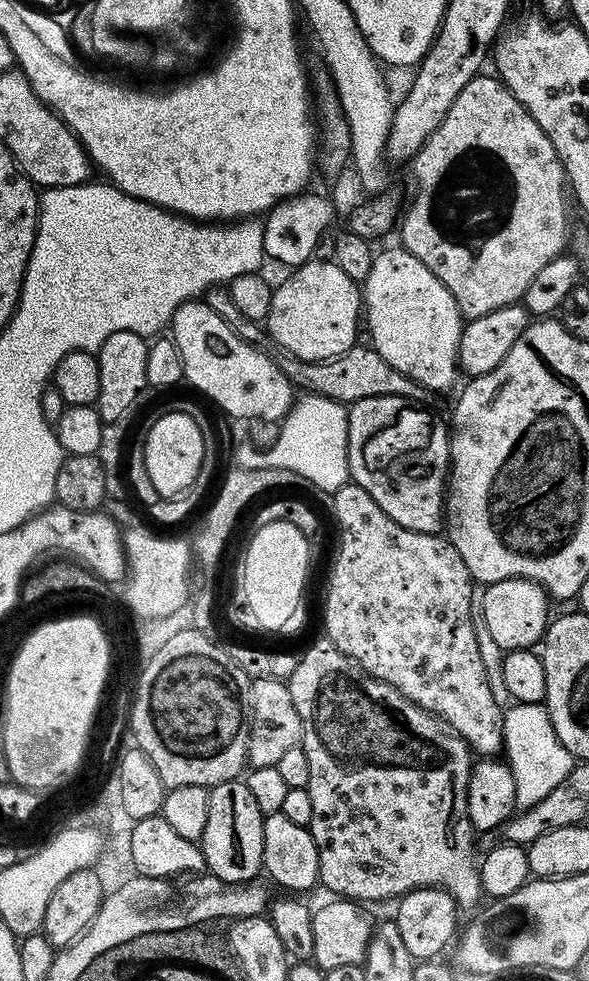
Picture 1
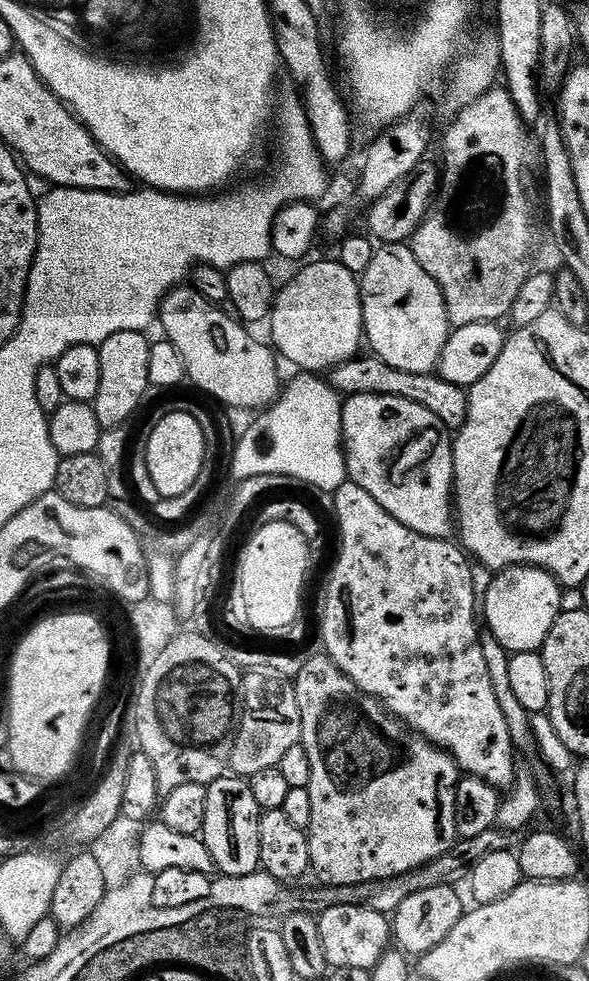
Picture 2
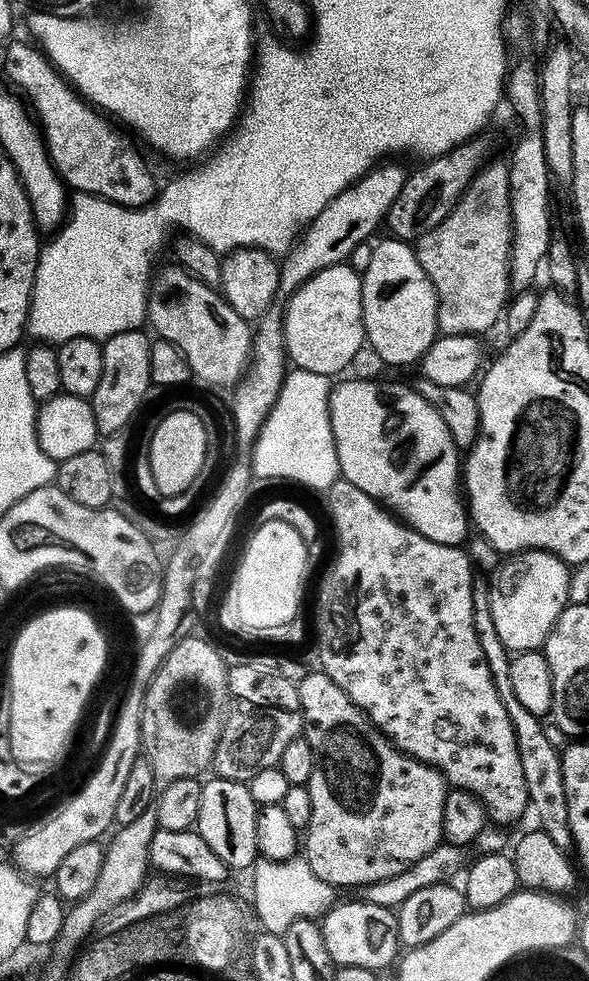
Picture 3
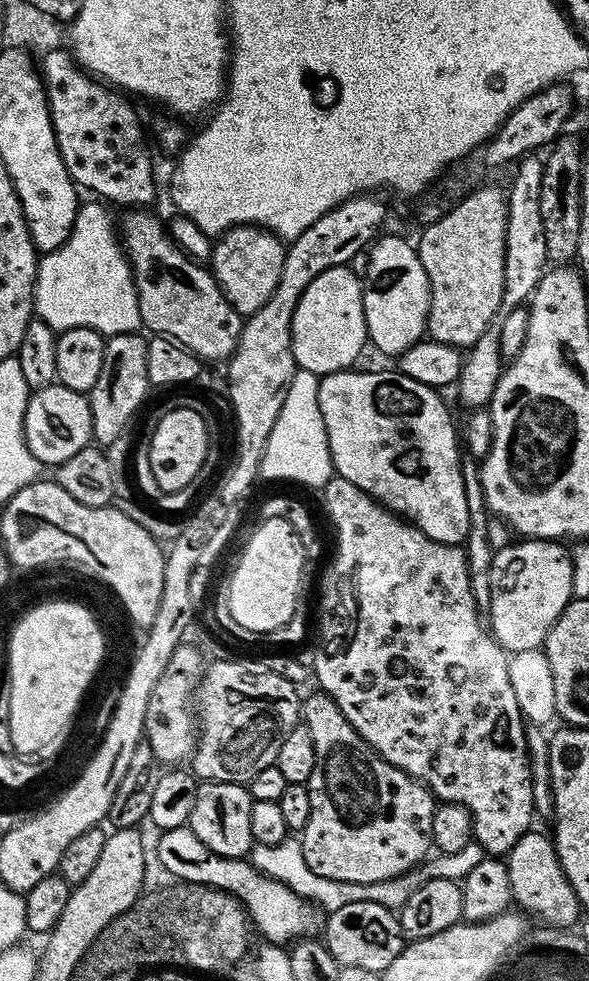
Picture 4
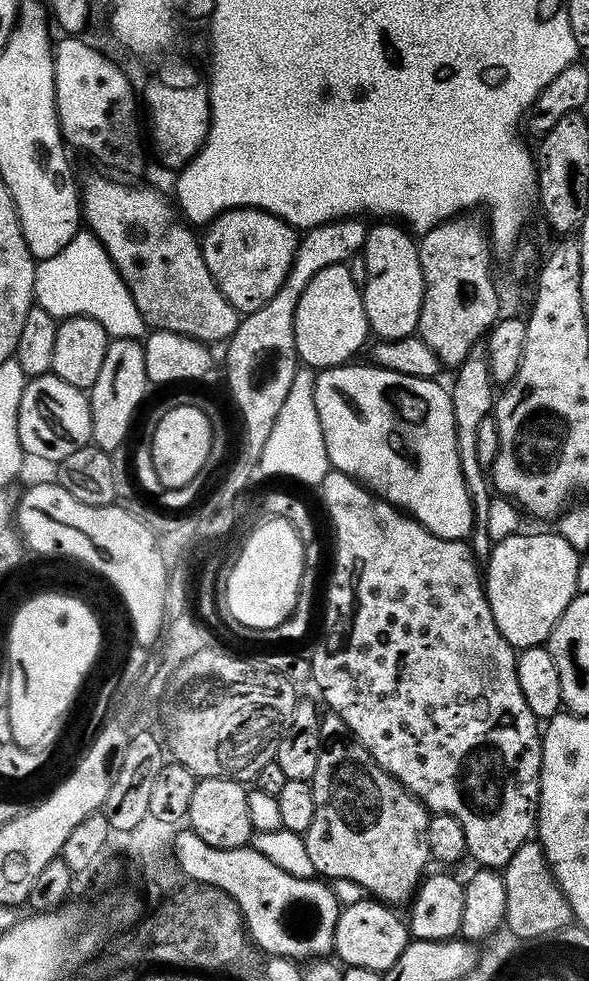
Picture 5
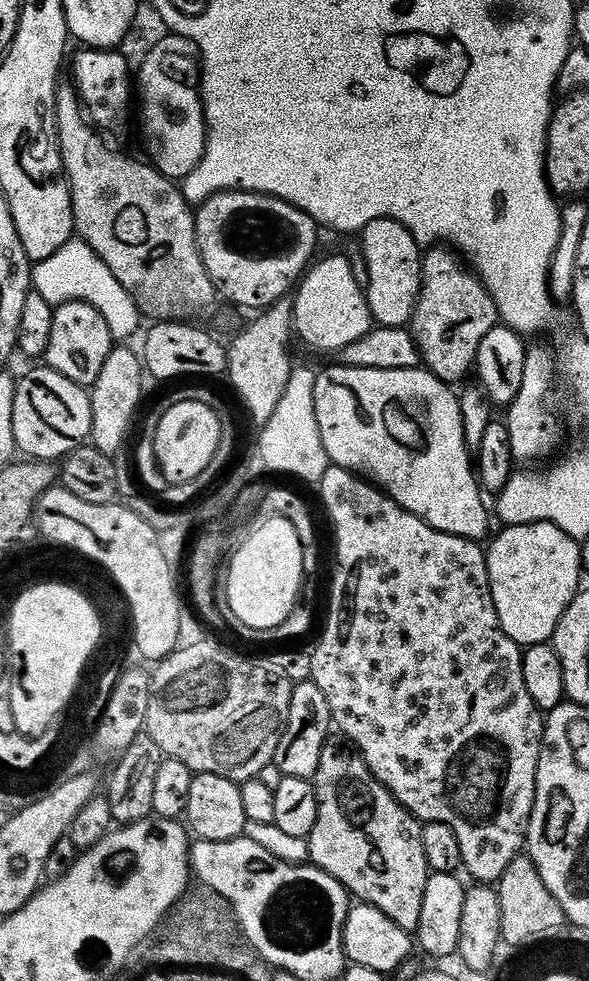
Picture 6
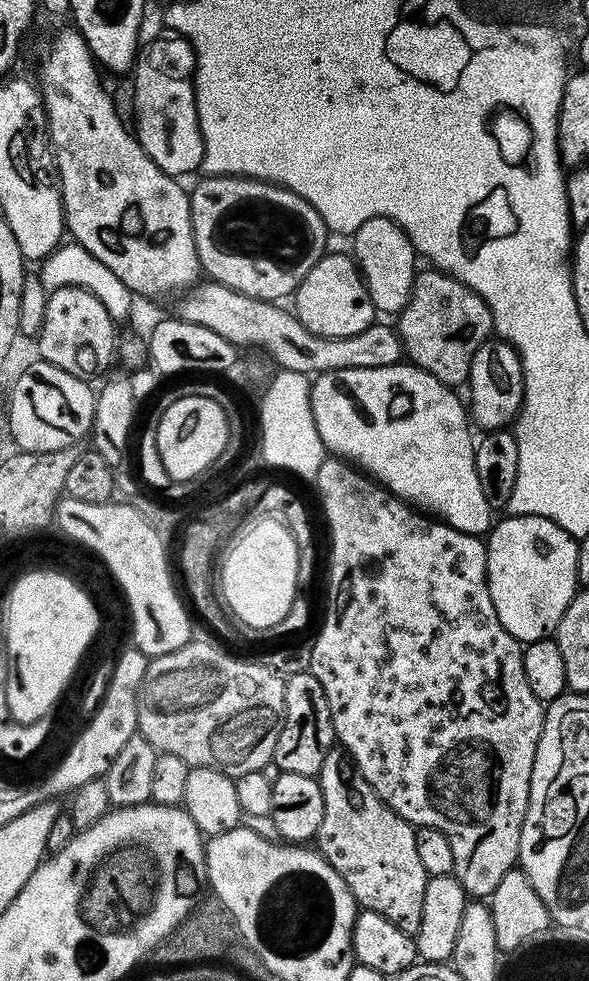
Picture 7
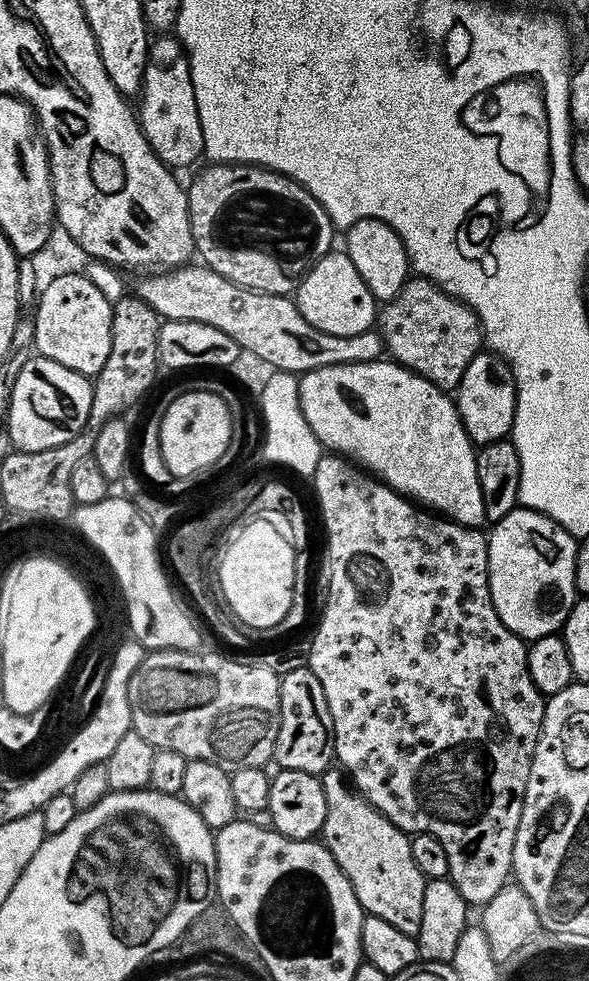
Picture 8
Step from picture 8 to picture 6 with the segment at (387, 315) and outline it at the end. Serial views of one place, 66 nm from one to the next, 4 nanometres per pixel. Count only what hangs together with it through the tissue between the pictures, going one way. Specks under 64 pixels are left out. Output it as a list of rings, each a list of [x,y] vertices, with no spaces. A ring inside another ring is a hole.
[[[432,246],[421,255],[420,289],[412,311],[410,331],[420,351],[423,367],[445,382],[460,380],[467,372],[469,375],[473,371],[482,337],[486,330],[493,328],[497,322],[496,307],[490,294],[484,289],[484,283],[475,271],[466,267],[465,261],[453,249],[447,246]]]

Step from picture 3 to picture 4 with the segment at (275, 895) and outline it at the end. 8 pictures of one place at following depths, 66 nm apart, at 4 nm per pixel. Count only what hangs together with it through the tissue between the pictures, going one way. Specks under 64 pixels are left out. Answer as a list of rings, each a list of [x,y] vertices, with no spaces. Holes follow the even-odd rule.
[[[296,838],[286,839],[281,844],[274,846],[253,843],[250,862],[262,875],[282,882],[290,890],[294,890],[294,894],[298,894],[303,900],[312,901],[325,913],[342,910],[342,906],[346,906],[350,902],[378,902],[387,908],[399,910],[408,901],[413,890],[418,887],[417,881],[408,880],[412,878],[407,875],[395,876],[373,884],[351,884],[322,878],[322,874],[314,874],[314,870],[310,870],[310,866],[306,866],[306,858],[302,858],[302,846],[299,839]]]

